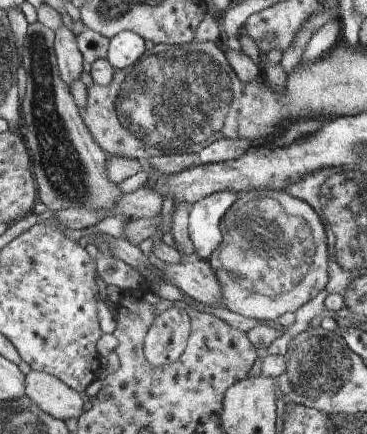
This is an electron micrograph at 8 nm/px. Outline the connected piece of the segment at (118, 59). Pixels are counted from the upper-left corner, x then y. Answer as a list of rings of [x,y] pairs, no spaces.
[[[127,30],[119,32],[110,39],[106,59],[112,62],[116,70],[125,69],[146,53],[143,37]]]

